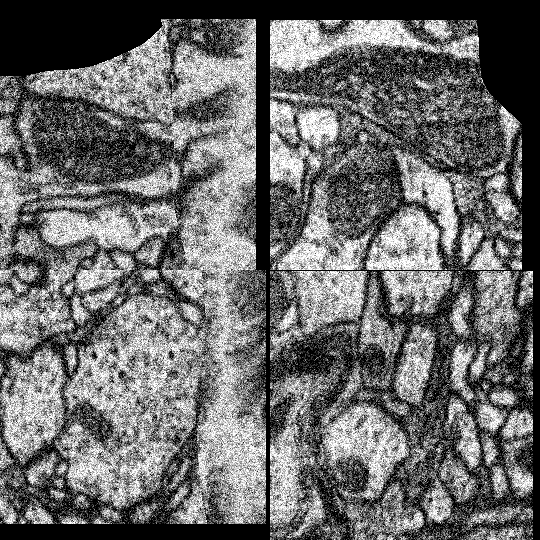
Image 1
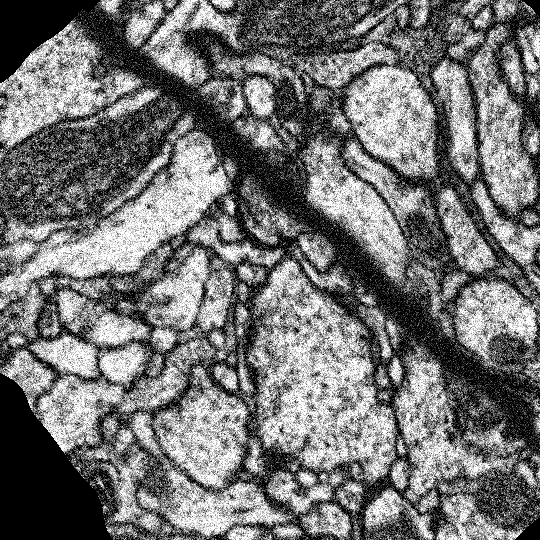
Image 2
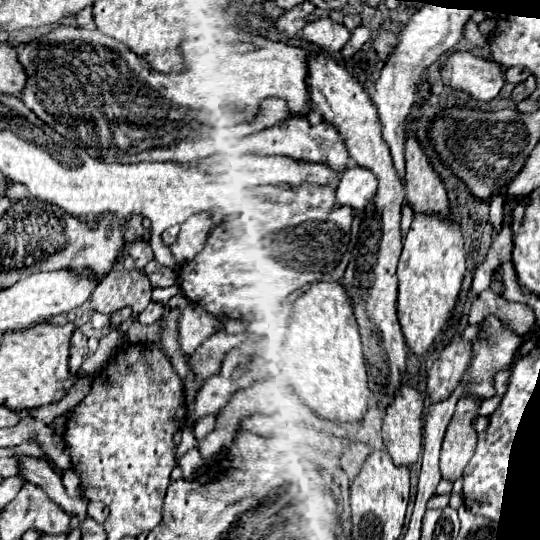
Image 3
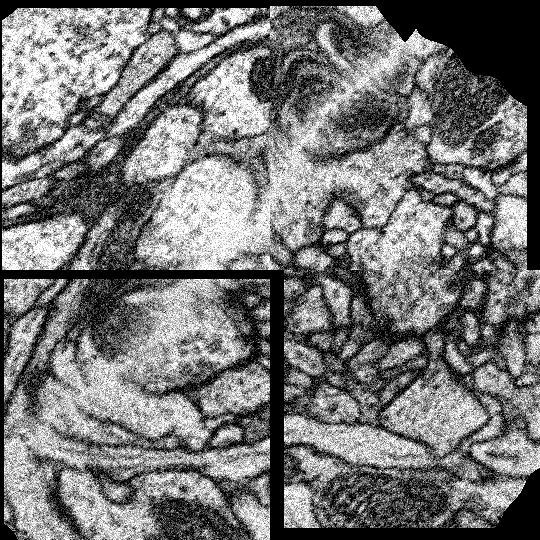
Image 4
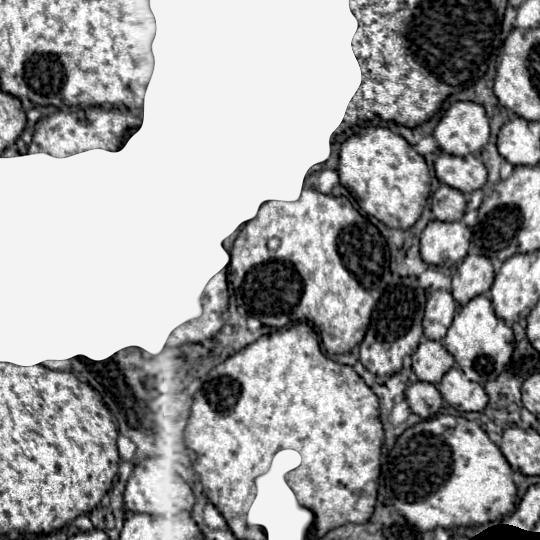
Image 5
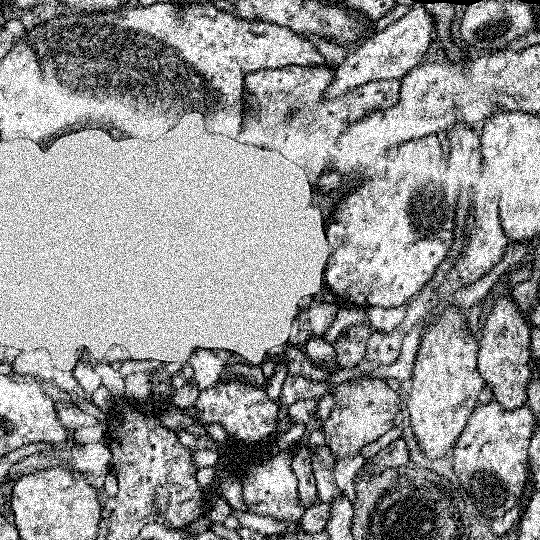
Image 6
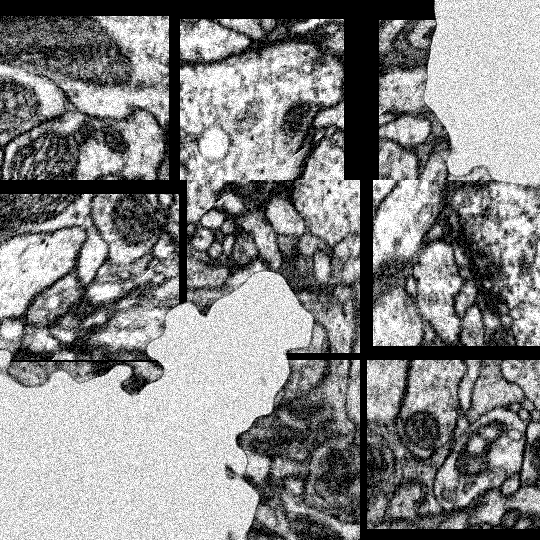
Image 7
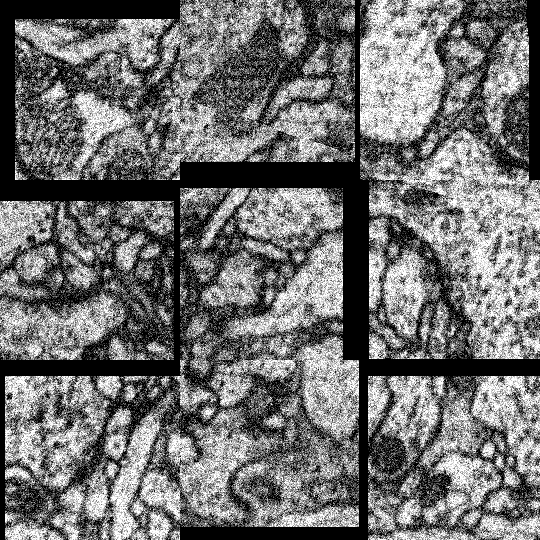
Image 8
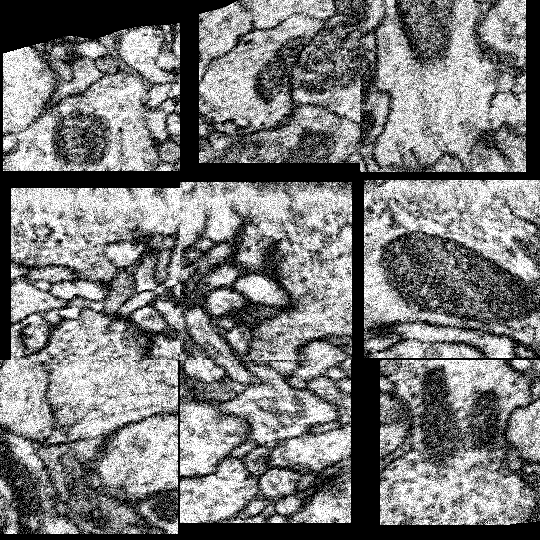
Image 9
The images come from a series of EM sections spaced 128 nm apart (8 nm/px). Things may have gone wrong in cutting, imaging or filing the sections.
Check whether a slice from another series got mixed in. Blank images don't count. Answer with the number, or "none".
5

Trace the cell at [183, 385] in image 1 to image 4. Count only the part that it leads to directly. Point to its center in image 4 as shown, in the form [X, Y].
[412, 277]

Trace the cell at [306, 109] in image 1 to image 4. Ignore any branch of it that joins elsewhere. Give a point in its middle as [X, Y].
[63, 364]

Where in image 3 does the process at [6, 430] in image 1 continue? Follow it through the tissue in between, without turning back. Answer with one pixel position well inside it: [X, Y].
[32, 373]

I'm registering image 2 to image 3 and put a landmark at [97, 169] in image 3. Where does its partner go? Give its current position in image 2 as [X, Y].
[96, 226]

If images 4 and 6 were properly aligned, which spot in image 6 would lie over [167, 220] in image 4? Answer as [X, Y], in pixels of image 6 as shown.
[459, 328]

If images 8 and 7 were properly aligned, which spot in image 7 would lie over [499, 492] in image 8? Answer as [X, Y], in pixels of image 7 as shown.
[532, 446]

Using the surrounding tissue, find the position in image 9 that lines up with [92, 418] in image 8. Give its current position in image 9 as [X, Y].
[80, 251]

